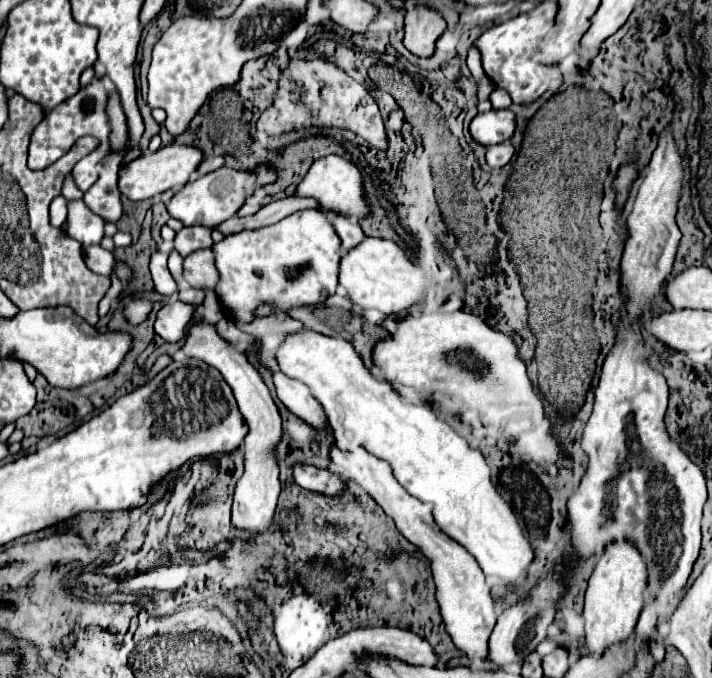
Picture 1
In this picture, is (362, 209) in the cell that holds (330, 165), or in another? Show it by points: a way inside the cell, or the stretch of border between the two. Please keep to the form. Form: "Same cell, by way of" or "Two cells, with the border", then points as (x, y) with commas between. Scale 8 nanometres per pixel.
Same cell, by way of (346, 187)

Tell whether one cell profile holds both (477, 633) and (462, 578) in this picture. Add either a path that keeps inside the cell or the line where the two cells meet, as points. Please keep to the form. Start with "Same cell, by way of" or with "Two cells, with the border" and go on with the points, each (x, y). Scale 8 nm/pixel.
Same cell, by way of (473, 634)

